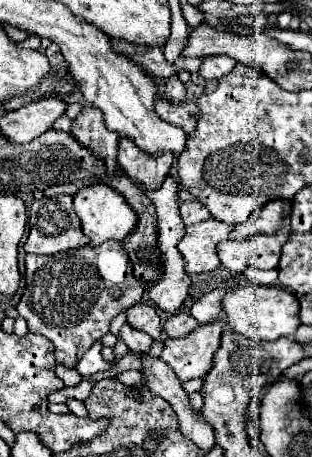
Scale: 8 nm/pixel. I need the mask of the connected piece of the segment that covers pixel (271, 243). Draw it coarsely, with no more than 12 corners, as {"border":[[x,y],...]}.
{"border":[[288,229],[256,235],[248,263],[276,269]]}

